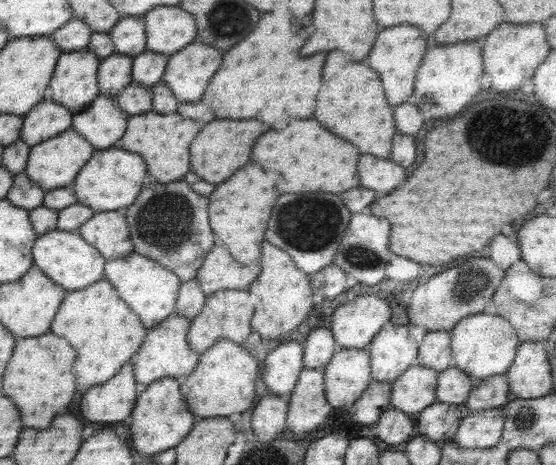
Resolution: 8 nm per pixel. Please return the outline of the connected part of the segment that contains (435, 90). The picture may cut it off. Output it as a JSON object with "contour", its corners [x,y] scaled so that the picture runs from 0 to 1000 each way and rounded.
{"contour":[[[827,90],[806,97],[782,97],[768,105],[766,118],[748,159],[741,209],[732,215],[755,232],[761,254],[813,252],[838,234],[845,217],[863,200],[863,178],[872,178],[869,151],[867,92]]]}

